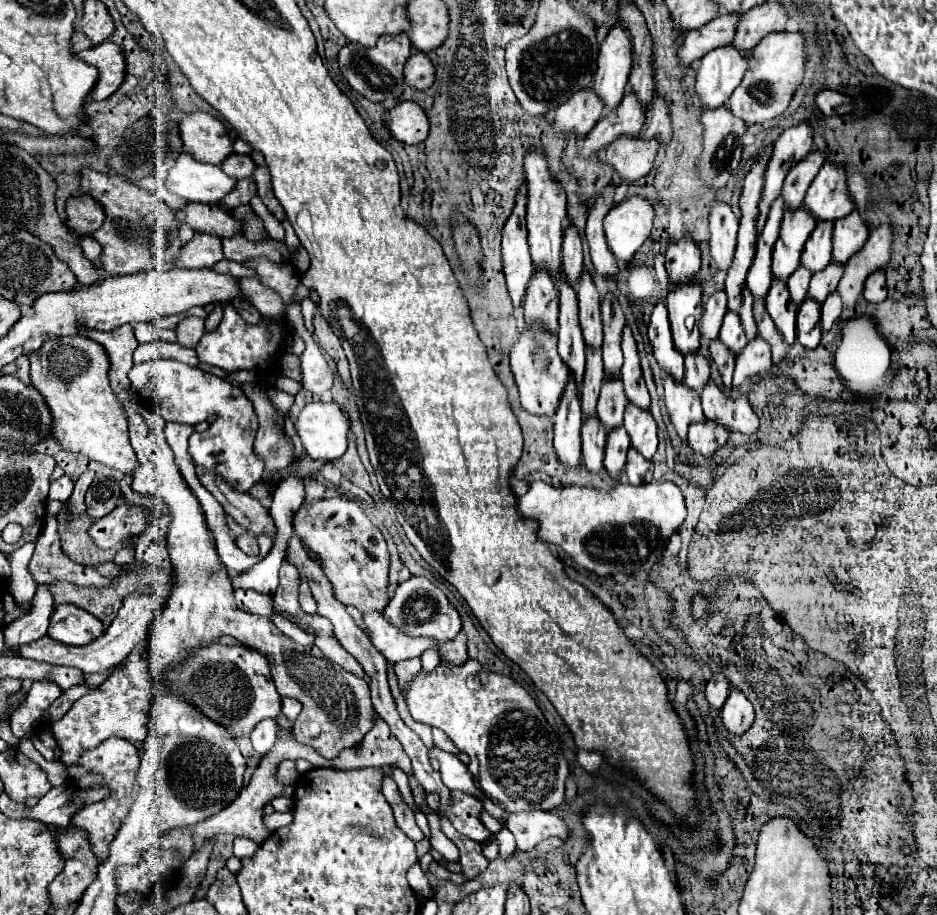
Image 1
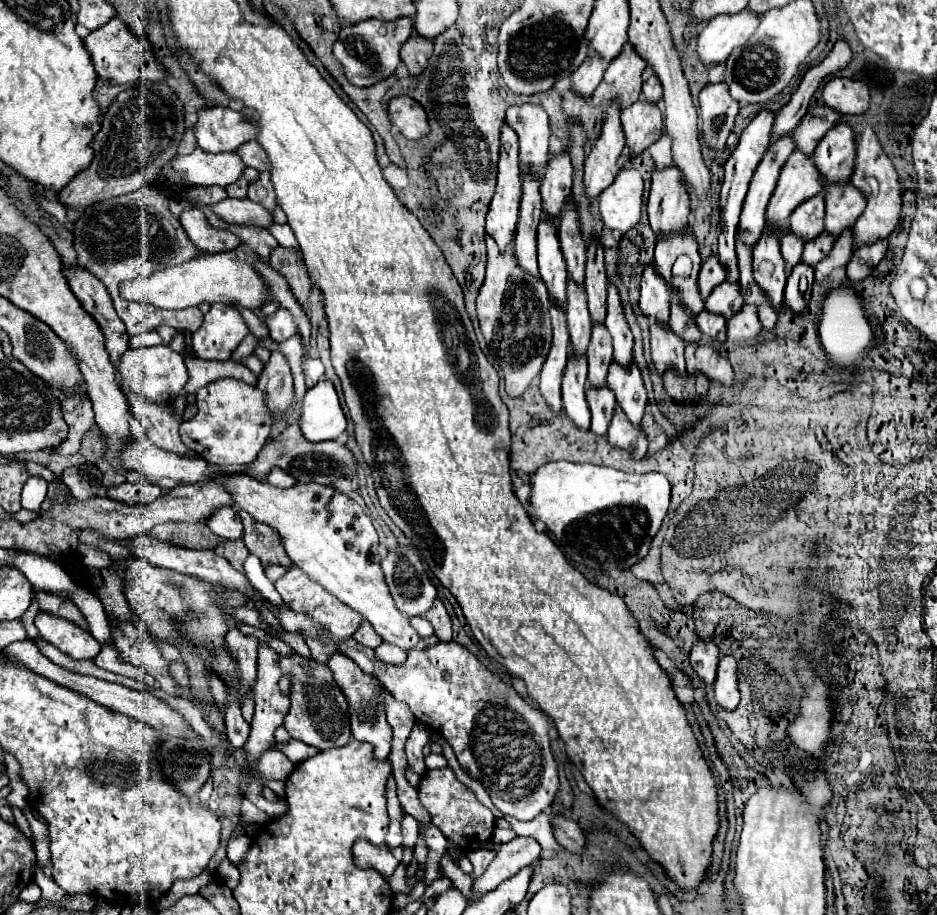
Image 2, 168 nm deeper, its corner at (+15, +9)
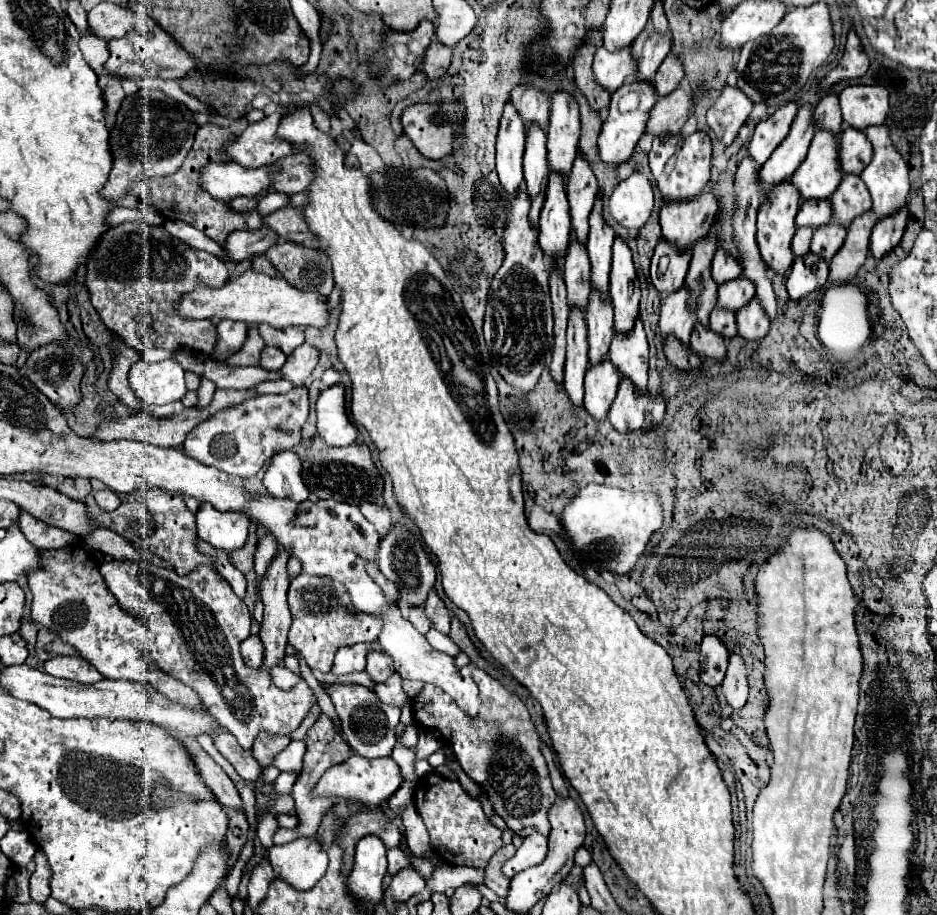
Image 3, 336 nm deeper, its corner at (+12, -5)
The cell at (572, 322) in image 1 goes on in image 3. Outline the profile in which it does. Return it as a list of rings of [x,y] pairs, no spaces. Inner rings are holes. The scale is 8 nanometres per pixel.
[[[553,172],[545,194],[545,204],[539,220],[539,244],[549,258],[561,260],[565,256],[571,234],[569,202],[565,192],[565,176]]]

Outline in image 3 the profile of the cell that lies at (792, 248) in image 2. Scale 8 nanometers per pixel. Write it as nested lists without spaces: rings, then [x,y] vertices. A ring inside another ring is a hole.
[[[809,226],[797,228],[797,232],[795,232],[795,236],[793,236],[793,244],[791,244],[791,250],[793,250],[795,256],[809,252],[811,236],[813,236],[813,228],[809,228]]]

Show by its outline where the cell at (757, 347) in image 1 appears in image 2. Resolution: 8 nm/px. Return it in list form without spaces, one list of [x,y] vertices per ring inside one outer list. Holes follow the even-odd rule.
[[[744,304],[744,308],[728,320],[728,340],[738,342],[738,340],[754,340],[762,332],[760,320],[756,316],[756,308]]]

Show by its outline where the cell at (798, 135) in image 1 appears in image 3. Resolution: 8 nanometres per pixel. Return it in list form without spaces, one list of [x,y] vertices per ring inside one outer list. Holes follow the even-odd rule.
[[[851,30],[849,36],[847,36],[845,52],[843,52],[843,58],[841,58],[839,66],[829,72],[829,76],[821,82],[821,88],[831,88],[835,82],[839,82],[843,78],[859,78],[867,72],[869,64],[871,64],[869,56],[865,54],[857,32]]]

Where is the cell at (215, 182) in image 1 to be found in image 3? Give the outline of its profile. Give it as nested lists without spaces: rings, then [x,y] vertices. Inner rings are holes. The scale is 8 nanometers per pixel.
[[[219,162],[203,168],[203,188],[225,202],[237,196],[257,196],[271,188],[275,170],[271,166],[245,168],[237,162]]]

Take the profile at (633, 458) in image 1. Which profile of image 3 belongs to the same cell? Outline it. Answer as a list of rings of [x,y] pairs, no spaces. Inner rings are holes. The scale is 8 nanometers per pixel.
[[[621,378],[617,396],[609,408],[609,420],[619,432],[647,430],[659,426],[665,414],[663,396],[651,396],[649,392],[639,394],[629,378]]]

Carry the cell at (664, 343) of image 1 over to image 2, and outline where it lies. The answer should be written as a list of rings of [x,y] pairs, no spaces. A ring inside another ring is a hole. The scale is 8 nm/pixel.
[[[648,266],[642,274],[638,306],[648,322],[658,322],[662,326],[668,326],[668,314],[670,314],[668,288],[664,288],[664,280],[660,280],[656,272],[652,272],[652,266]]]

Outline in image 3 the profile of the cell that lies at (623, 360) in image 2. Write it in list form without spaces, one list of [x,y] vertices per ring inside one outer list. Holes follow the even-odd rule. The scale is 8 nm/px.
[[[615,236],[613,242],[613,264],[609,276],[609,294],[615,306],[615,330],[617,332],[631,332],[635,318],[639,316],[639,298],[641,298],[641,284],[637,280],[635,264],[631,258],[631,250],[627,242]]]

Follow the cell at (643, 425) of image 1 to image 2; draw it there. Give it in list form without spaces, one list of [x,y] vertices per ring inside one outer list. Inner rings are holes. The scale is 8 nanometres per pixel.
[[[612,364],[608,372],[608,388],[616,396],[616,404],[622,408],[632,426],[642,424],[642,414],[646,408],[646,390],[636,364],[624,372],[618,364]]]

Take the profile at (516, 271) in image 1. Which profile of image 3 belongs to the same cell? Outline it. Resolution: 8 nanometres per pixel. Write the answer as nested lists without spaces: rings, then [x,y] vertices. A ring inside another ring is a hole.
[[[509,100],[505,104],[505,112],[497,134],[497,172],[501,186],[511,196],[523,184],[523,146],[525,146],[525,120]]]

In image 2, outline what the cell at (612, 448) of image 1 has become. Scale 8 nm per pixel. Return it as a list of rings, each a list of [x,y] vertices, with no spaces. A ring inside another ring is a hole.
[[[588,388],[588,404],[592,412],[590,432],[594,436],[606,436],[616,408],[616,400],[612,392],[608,392],[608,388],[600,388],[600,392],[592,392],[592,388]]]

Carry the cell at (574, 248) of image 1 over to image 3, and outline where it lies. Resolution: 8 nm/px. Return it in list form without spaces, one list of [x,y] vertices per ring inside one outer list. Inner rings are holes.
[[[557,90],[551,96],[551,114],[547,128],[547,150],[551,170],[569,174],[571,164],[577,156],[579,142],[579,108],[577,100],[565,90]]]

